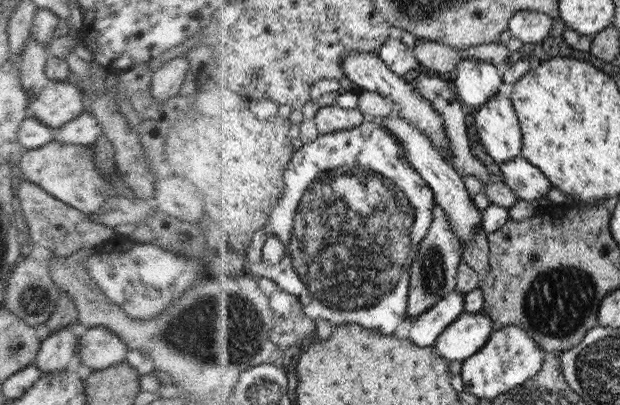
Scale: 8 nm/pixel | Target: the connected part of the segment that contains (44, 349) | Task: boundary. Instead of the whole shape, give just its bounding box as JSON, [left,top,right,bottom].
[35,326,77,373]

